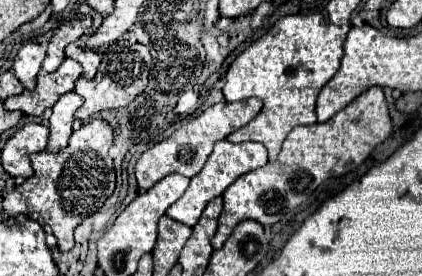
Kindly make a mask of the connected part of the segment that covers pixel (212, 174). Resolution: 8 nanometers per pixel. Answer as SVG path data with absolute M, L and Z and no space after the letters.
M220 140L216 146L214 146L214 152L208 156L204 168L190 180L190 186L188 190L184 192L184 196L180 200L176 200L168 210L166 210L166 216L186 224L186 226L194 226L202 214L202 210L206 208L206 204L216 198L216 196L222 196L224 190L236 180L240 178L242 174L248 174L260 166L264 166L268 162L268 152L262 144L258 142L242 142L242 144L232 144L228 140Z

